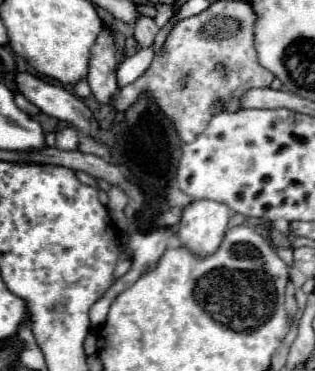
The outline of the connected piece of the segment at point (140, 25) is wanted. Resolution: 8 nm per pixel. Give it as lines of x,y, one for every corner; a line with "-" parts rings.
141,16
135,22
135,38
137,38
137,42
139,42
141,48
151,48
153,42
155,42
157,32
159,32
159,28
157,28
155,20
149,18
149,16

